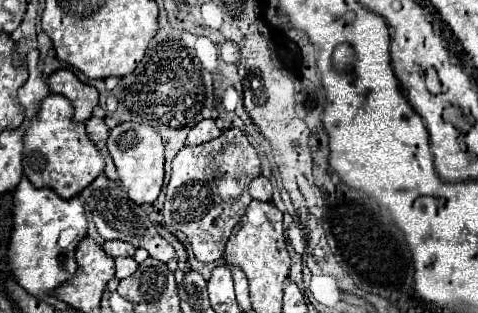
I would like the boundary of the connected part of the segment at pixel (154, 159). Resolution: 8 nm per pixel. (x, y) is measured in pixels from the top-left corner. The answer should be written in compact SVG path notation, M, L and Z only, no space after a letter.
M121 123L109 131L107 149L115 161L119 181L127 189L129 199L139 205L155 203L163 185L163 141L159 133L155 133L149 125Z

